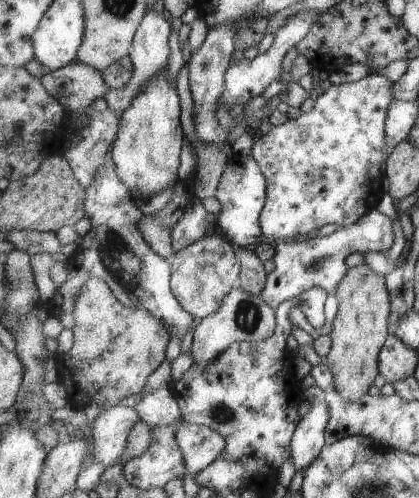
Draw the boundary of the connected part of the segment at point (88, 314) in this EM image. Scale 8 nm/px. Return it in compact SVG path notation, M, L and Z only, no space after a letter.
M92 277L81 287L75 301L74 333L75 344L64 355L64 369L70 373L74 383L82 389L92 391L92 403L98 403L102 409L120 405L128 395L140 393L148 381L148 377L166 361L166 347L170 343L171 333L160 318L155 318L146 310L126 307L114 295L107 281Z

